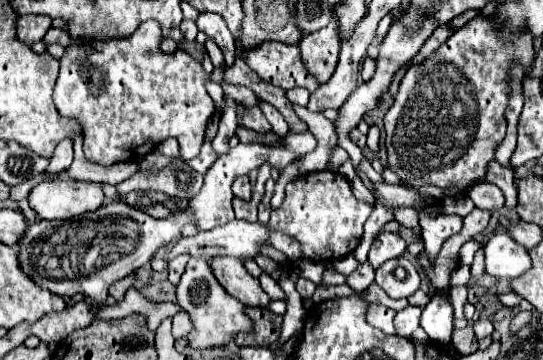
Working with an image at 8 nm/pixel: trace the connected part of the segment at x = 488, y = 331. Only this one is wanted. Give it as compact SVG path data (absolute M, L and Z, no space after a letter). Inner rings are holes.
M488 306L488 308L484 308L484 310L482 310L480 320L474 324L474 334L476 334L476 338L478 338L478 340L482 340L482 338L486 338L486 336L492 336L494 328L492 328L492 324L488 322L488 316L490 316L492 312L496 312L496 310L498 310L496 306Z

